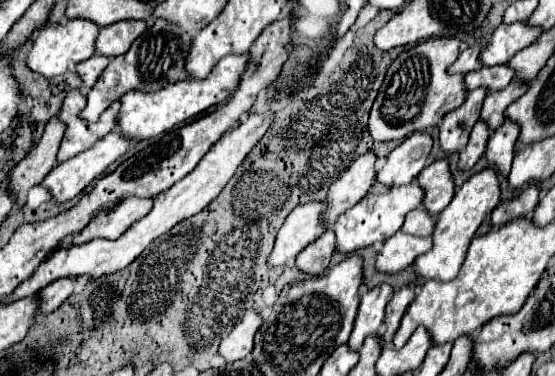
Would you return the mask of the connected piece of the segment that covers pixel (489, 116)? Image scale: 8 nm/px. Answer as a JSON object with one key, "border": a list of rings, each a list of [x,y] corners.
{"border":[[[512,82],[508,84],[504,90],[496,92],[496,94],[488,94],[486,100],[484,100],[484,106],[482,106],[482,120],[488,124],[490,130],[496,130],[502,122],[504,122],[504,110],[516,100],[520,98],[524,92],[526,92],[526,86],[528,84],[522,84],[522,82]]]}

